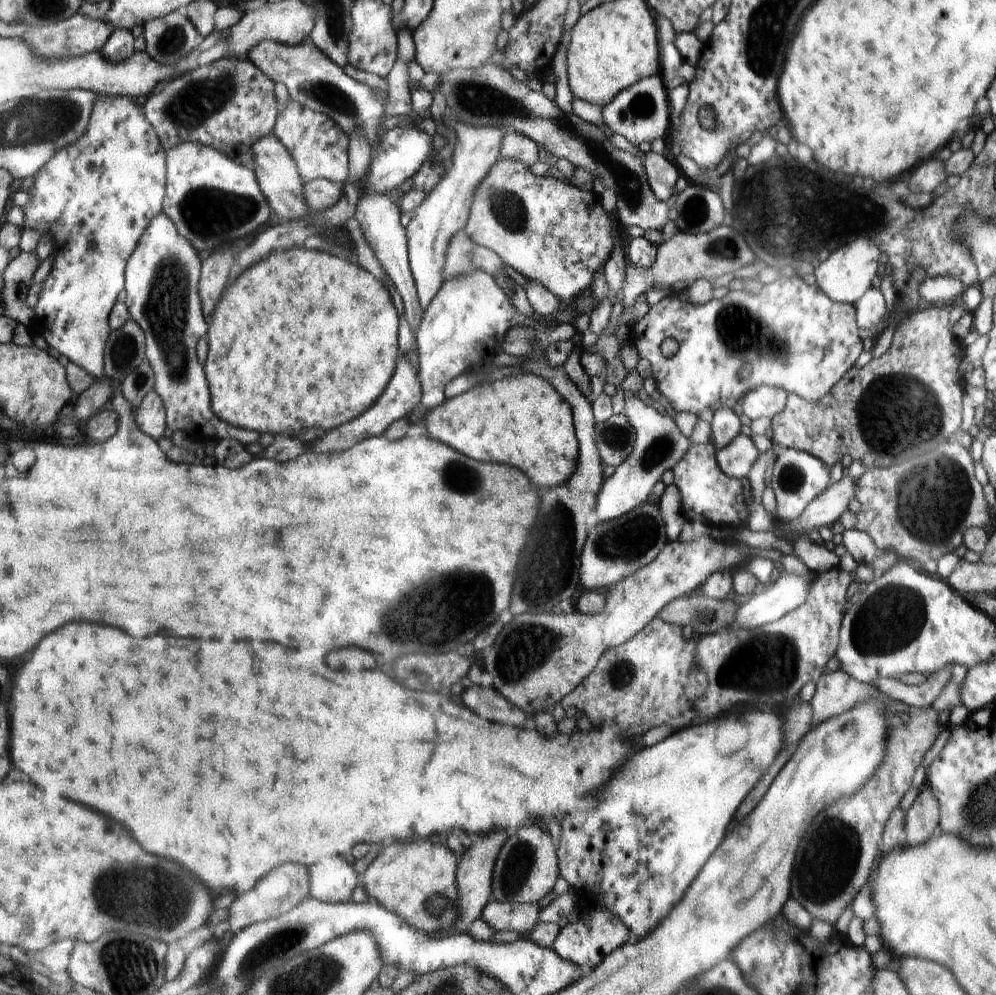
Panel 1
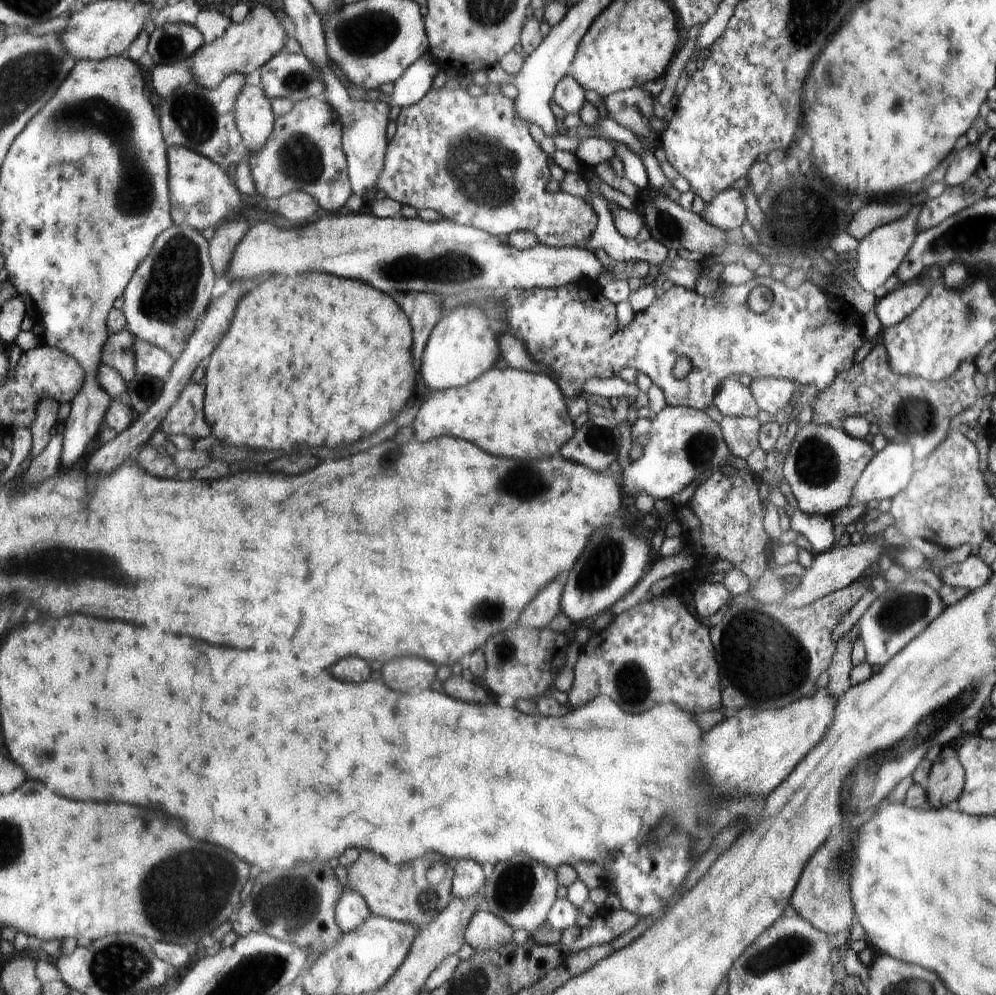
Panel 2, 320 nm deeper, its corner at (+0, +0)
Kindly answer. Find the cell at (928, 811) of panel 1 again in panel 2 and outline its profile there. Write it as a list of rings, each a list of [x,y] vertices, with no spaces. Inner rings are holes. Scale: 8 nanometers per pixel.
[[[952,745],[941,748],[931,763],[926,788],[929,803],[934,808],[954,807],[965,785],[965,770]]]

